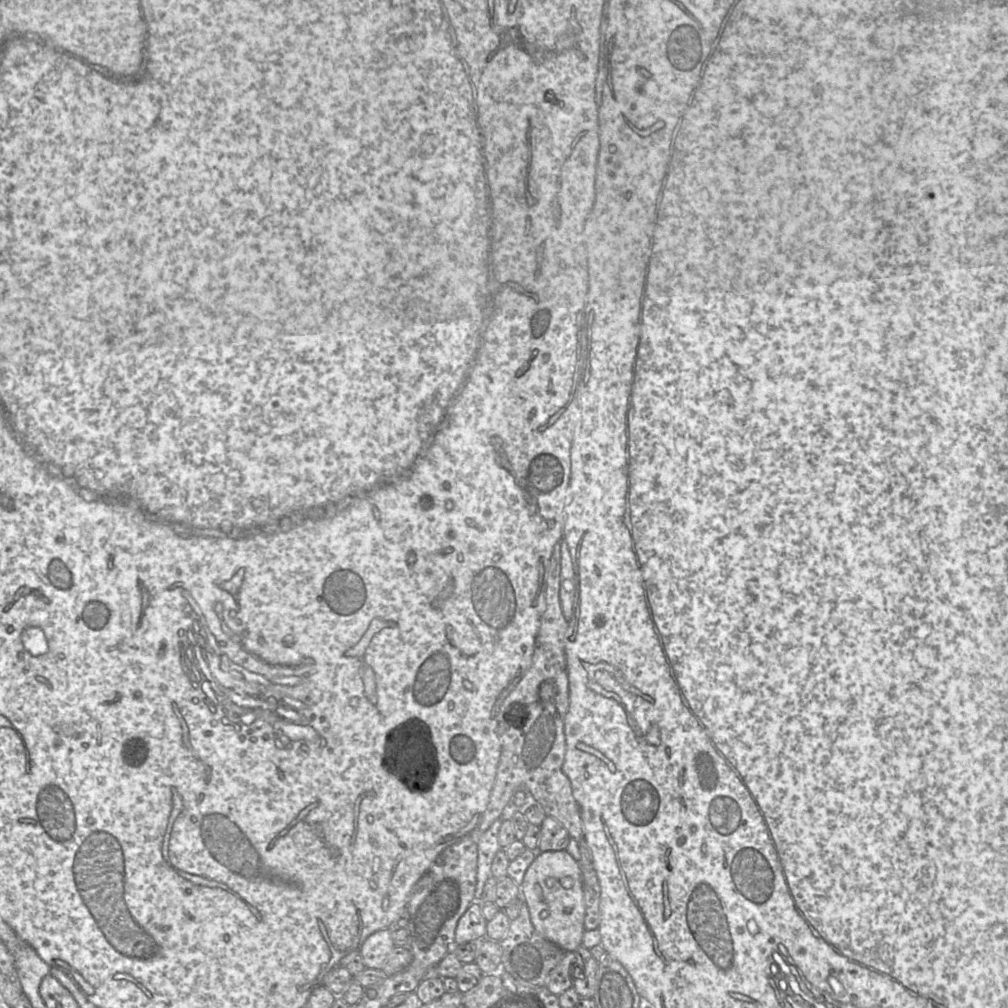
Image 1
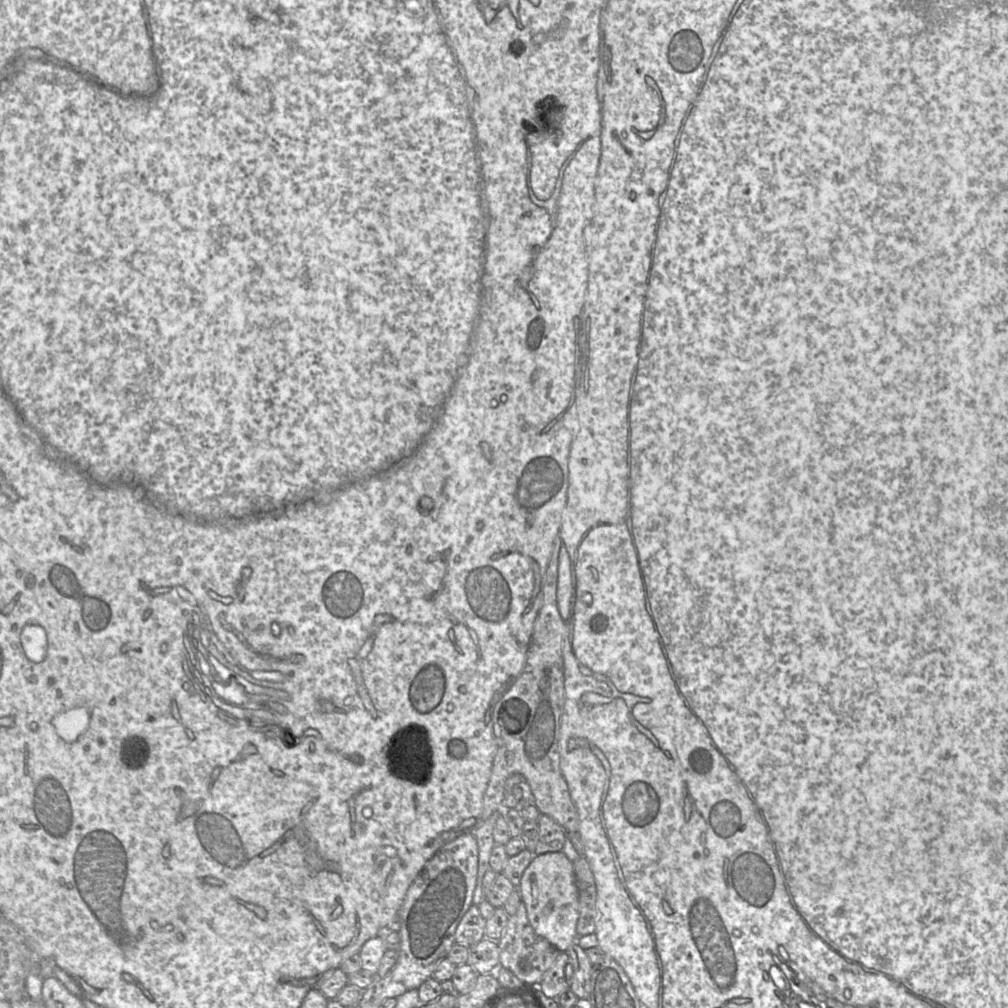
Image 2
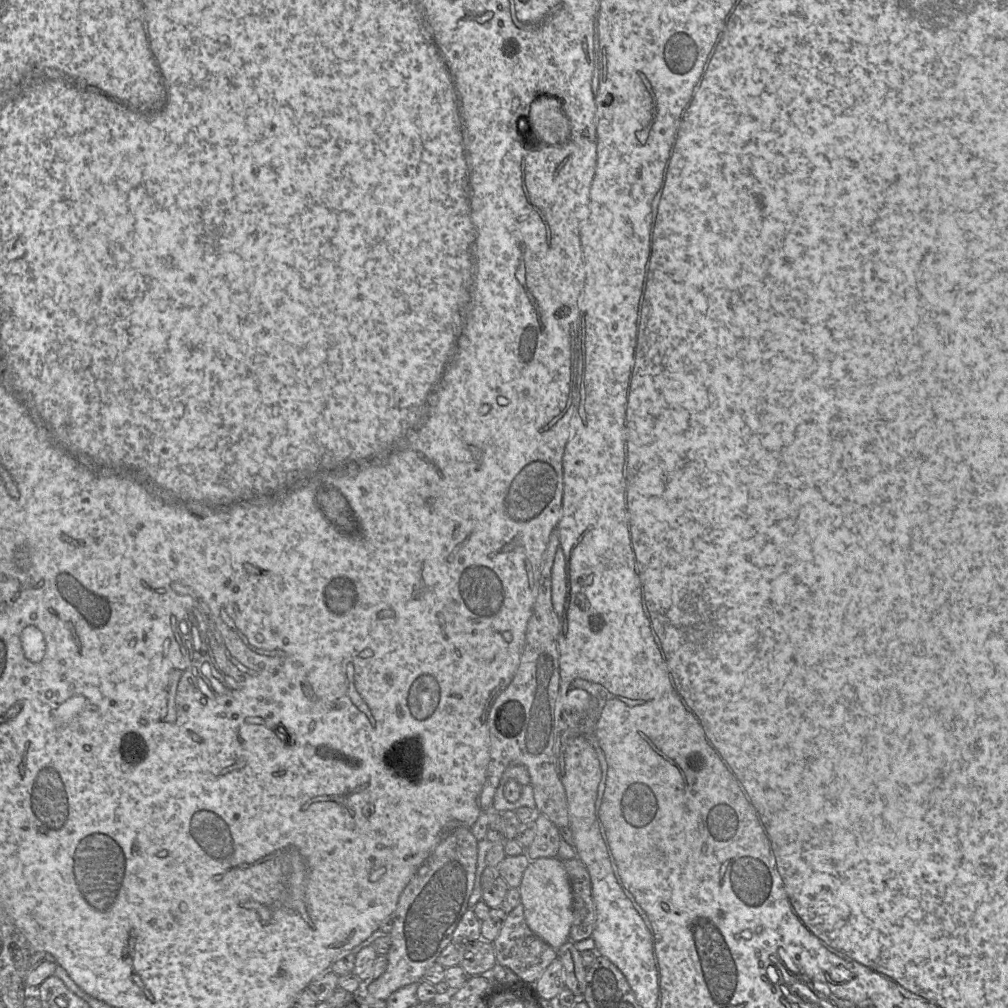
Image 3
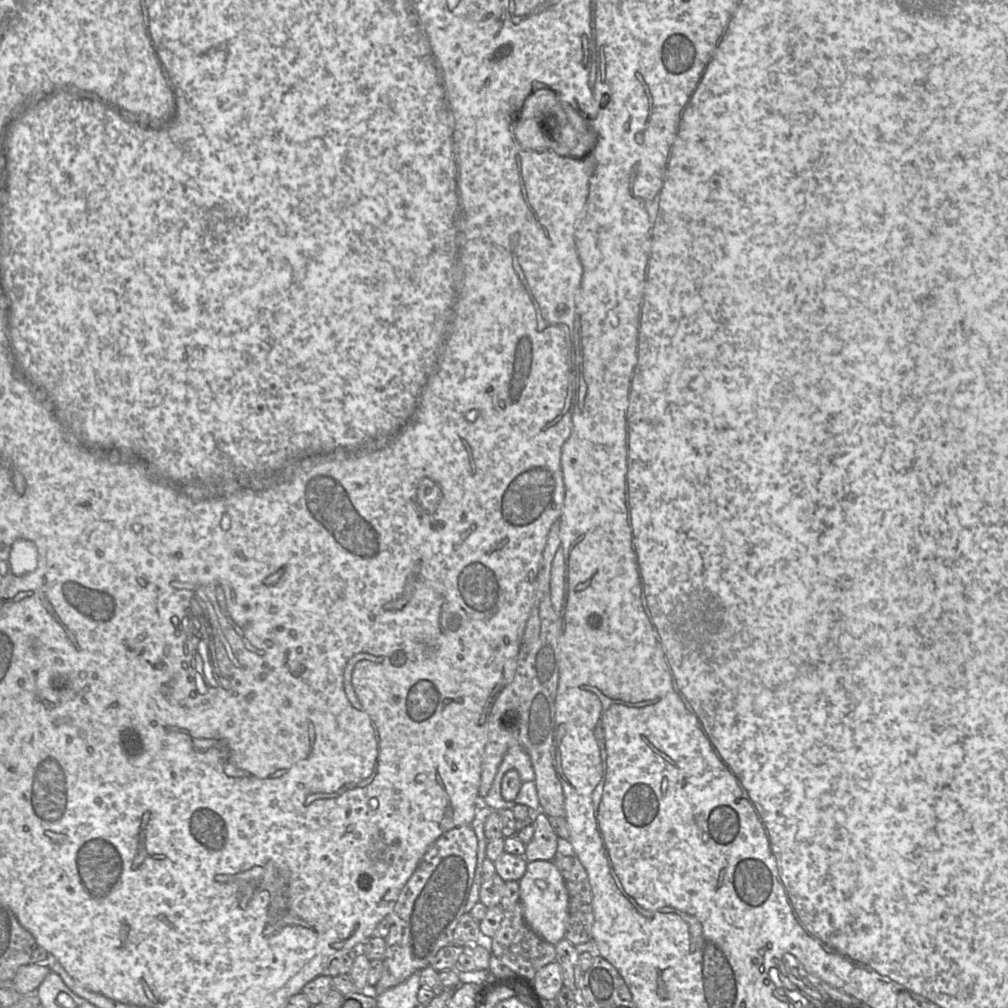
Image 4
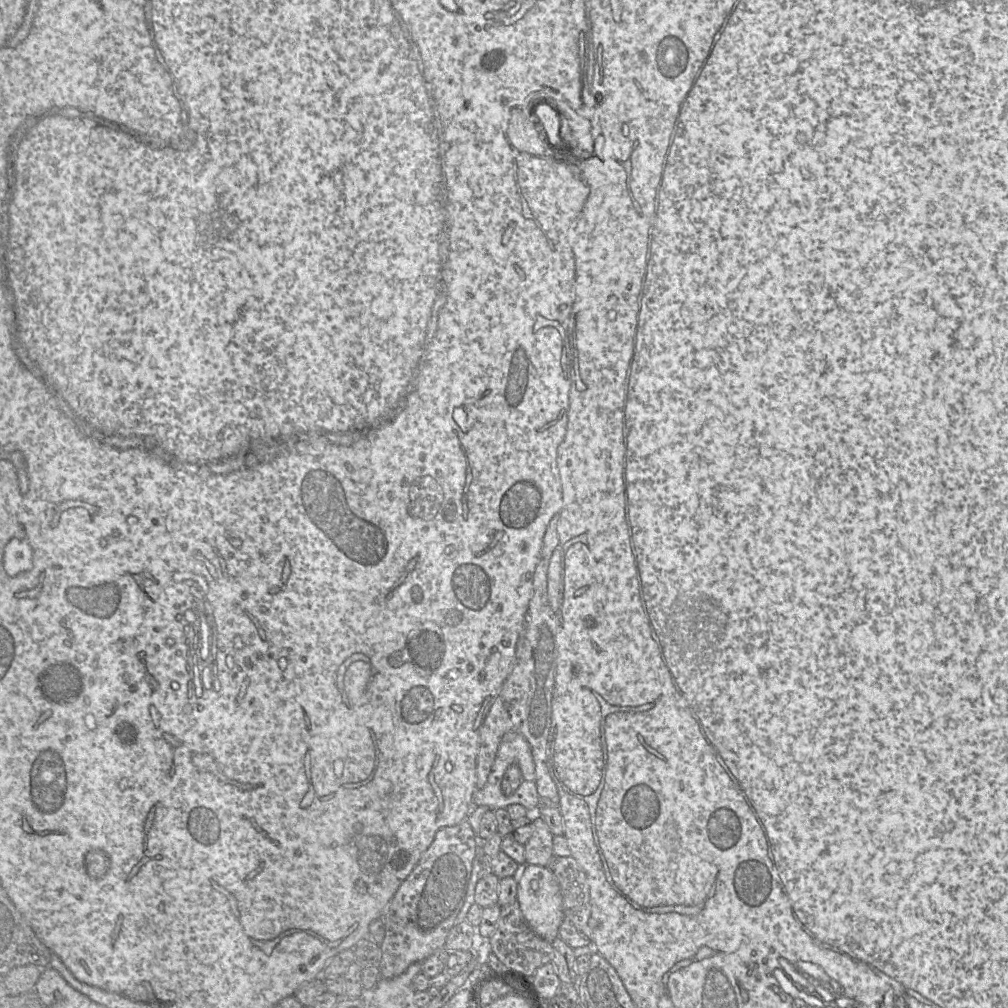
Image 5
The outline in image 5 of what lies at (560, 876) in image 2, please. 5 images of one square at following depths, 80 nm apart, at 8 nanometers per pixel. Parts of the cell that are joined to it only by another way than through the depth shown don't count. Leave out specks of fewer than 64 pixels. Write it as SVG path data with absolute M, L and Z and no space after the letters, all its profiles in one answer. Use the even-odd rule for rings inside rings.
M526 864L517 876L517 901L529 927L542 939L552 943L559 937L563 921L563 899L558 880L546 866Z

